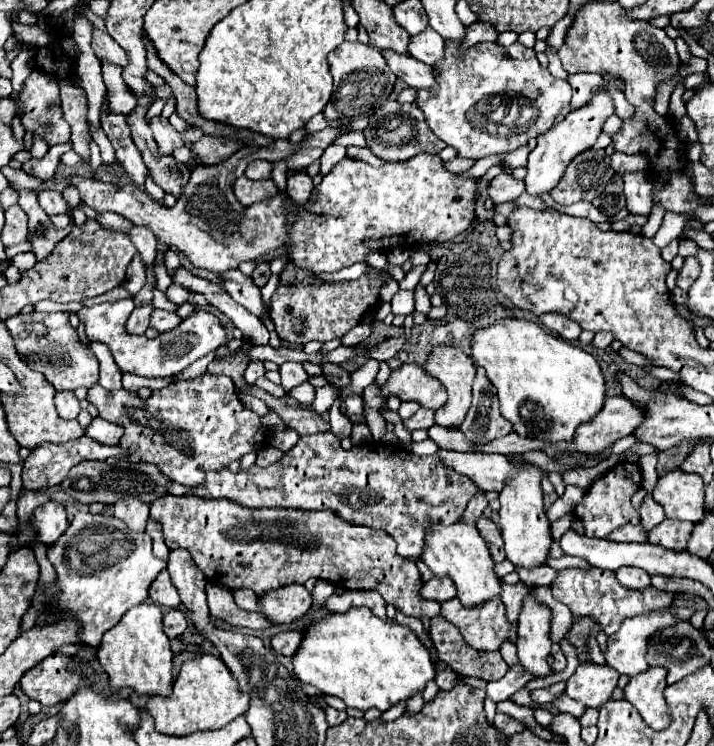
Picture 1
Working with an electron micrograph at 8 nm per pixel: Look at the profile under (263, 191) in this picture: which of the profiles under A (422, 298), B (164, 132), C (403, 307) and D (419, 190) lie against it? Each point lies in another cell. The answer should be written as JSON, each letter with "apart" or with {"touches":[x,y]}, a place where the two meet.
{"A":"apart","B":"apart","C":"apart","D":{"touches":[235,196]}}

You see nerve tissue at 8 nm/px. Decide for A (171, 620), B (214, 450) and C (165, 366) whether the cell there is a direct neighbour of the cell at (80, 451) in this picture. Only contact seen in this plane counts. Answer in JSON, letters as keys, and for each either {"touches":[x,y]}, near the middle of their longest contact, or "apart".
{"A":"apart","B":{"touches":[123,448]},"C":"apart"}

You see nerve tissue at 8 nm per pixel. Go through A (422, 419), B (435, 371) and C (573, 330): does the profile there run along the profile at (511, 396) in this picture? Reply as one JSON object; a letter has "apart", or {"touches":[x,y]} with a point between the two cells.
{"A":"apart","B":{"touches":[472,361]},"C":{"touches":[555,334]}}

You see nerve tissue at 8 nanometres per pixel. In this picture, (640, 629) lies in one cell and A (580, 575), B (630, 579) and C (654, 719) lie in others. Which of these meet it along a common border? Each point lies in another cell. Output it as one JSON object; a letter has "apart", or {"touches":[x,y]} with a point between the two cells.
{"A":{"touches":[636,615]},"B":"apart","C":{"touches":[639,672]}}

